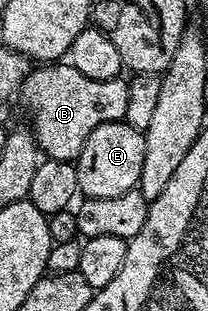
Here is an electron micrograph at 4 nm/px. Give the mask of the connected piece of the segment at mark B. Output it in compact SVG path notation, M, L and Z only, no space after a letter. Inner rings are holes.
M53 61L48 65L37 65L30 70L25 80L21 83L19 99L25 102L29 115L33 118L31 134L37 141L38 147L50 159L76 160L80 155L87 137L99 125L104 123L119 123L124 120L127 113L127 89L128 82L118 77L111 81L91 81L91 77L79 73L79 69L72 67L68 61Z

